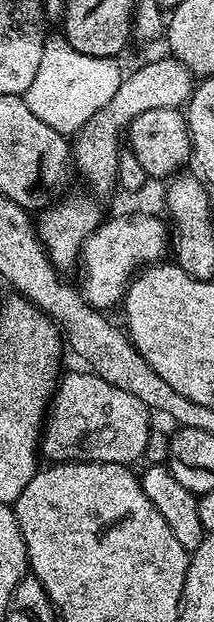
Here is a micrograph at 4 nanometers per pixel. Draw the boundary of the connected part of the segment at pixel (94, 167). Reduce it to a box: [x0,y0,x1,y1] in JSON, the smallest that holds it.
[72,55,195,192]

